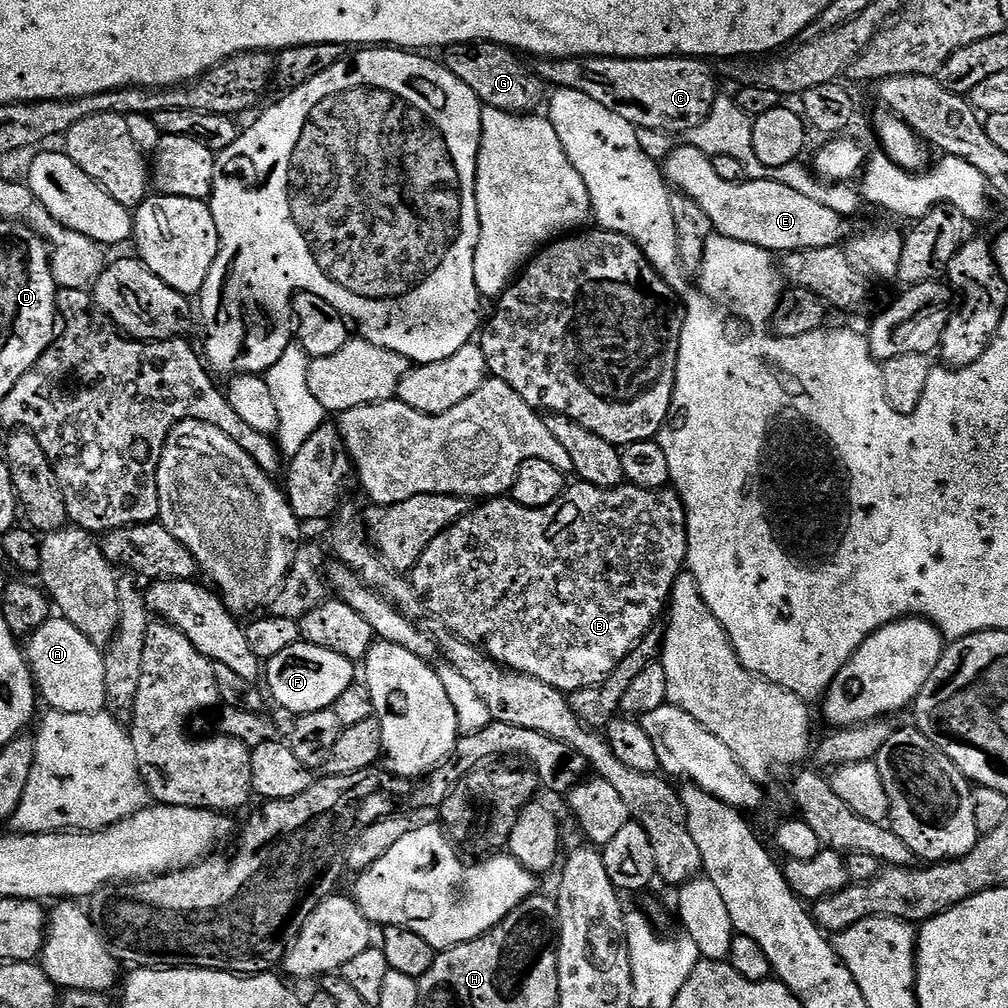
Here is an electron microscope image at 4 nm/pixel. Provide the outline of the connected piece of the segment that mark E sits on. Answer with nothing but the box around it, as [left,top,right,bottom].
[662,146,845,254]

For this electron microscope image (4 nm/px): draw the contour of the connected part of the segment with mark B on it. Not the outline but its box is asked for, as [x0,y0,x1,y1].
[410,482,688,694]

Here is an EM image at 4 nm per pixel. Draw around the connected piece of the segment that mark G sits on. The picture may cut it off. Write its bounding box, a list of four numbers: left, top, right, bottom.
[442,42,546,114]

